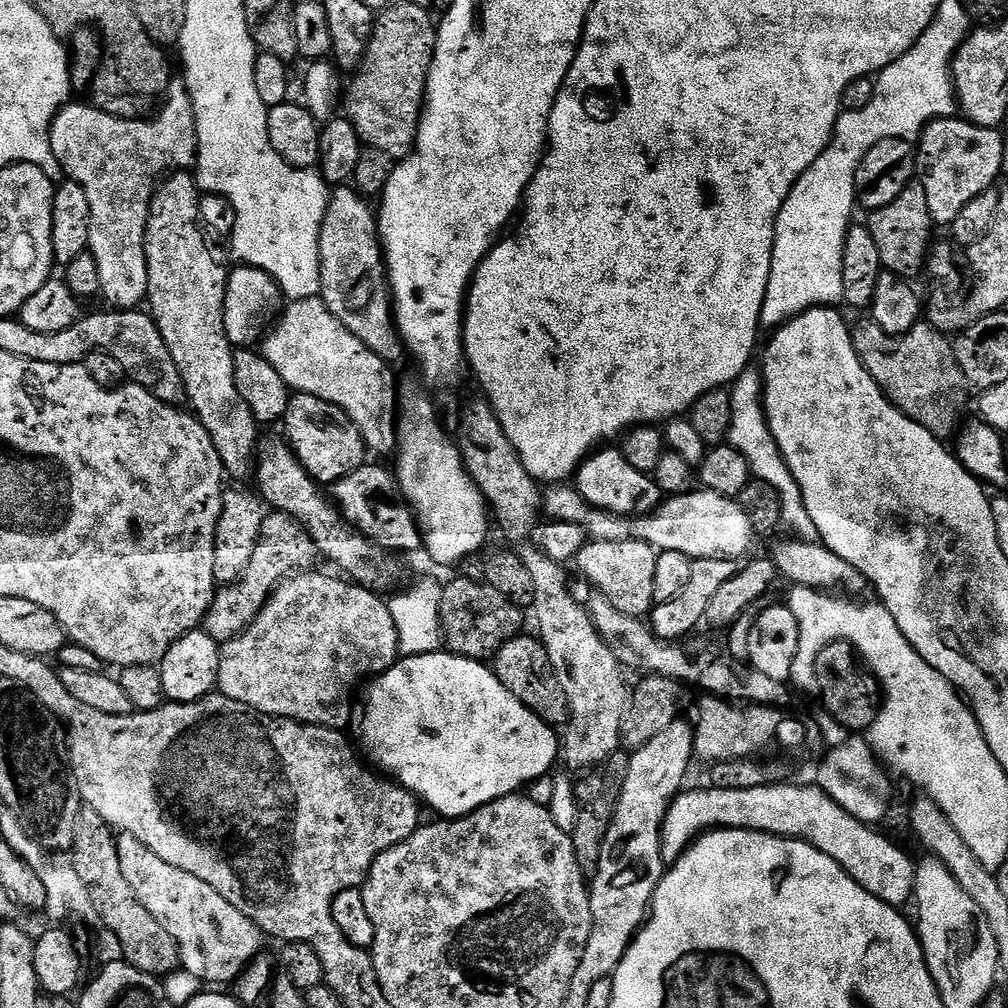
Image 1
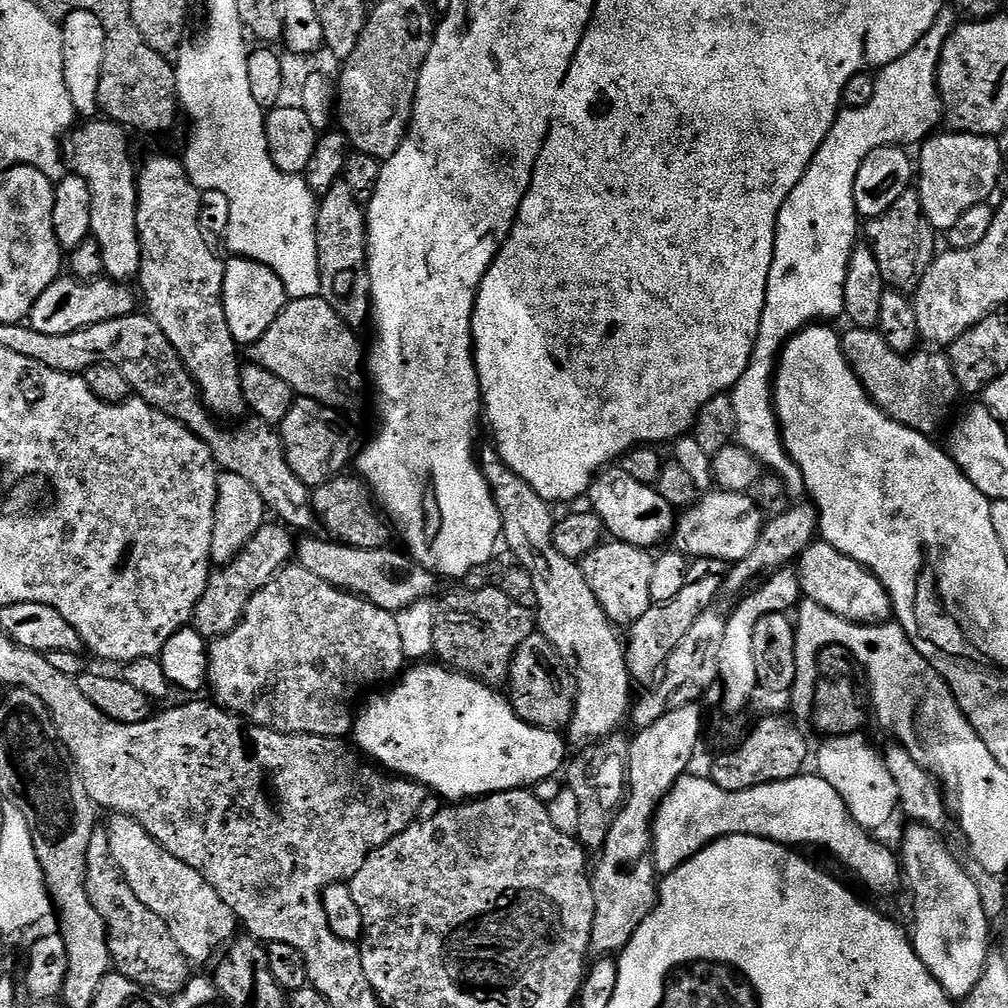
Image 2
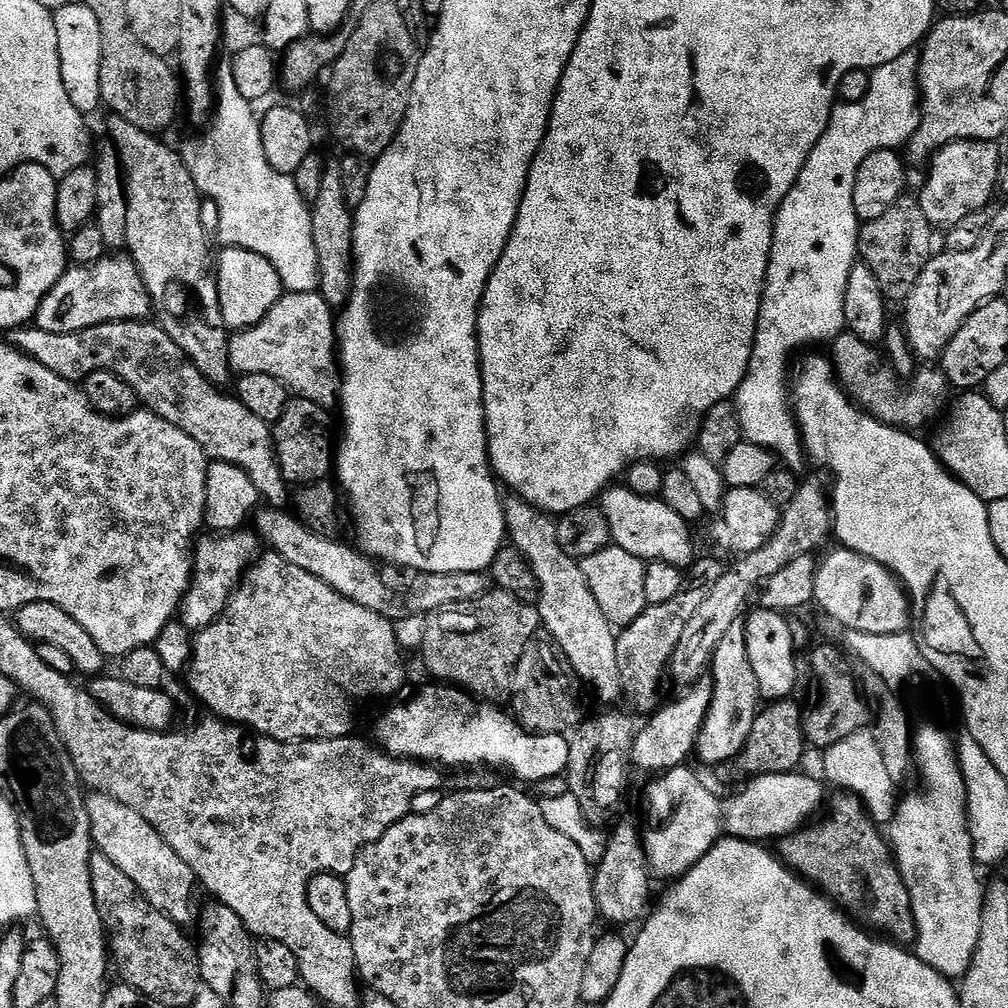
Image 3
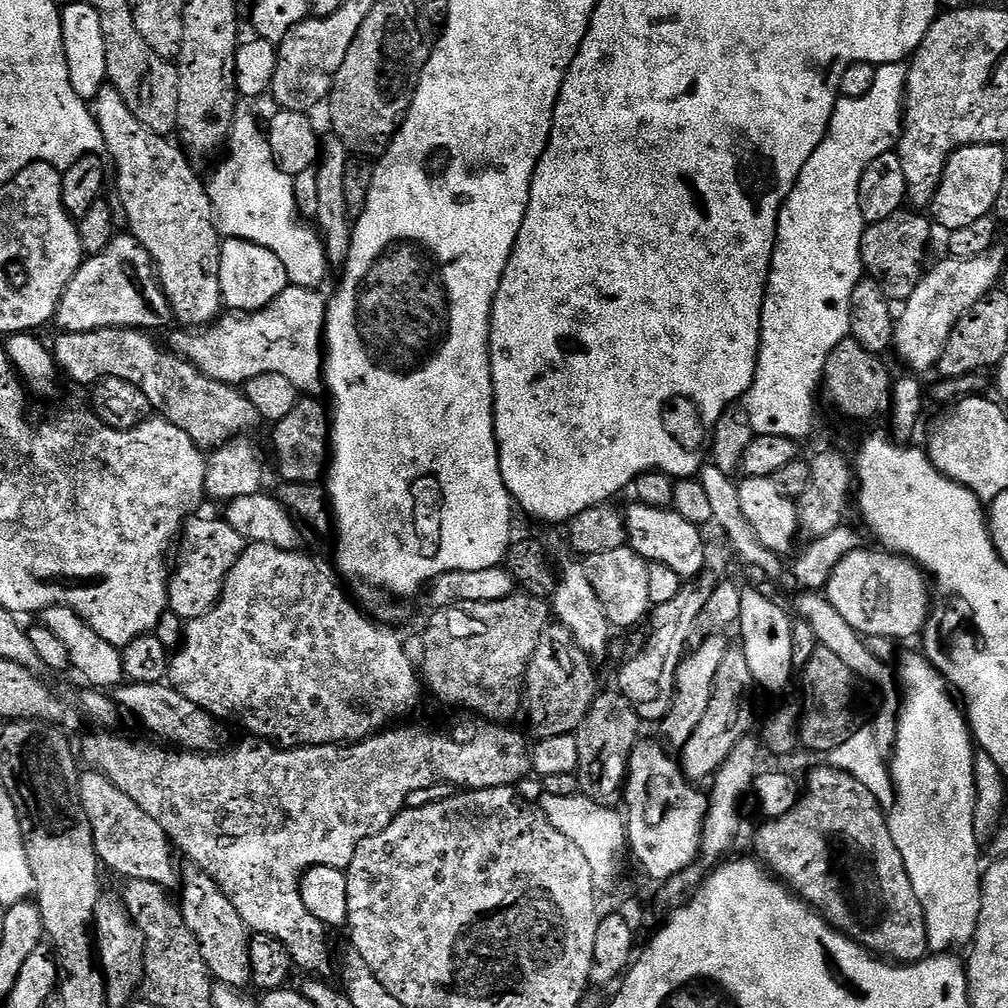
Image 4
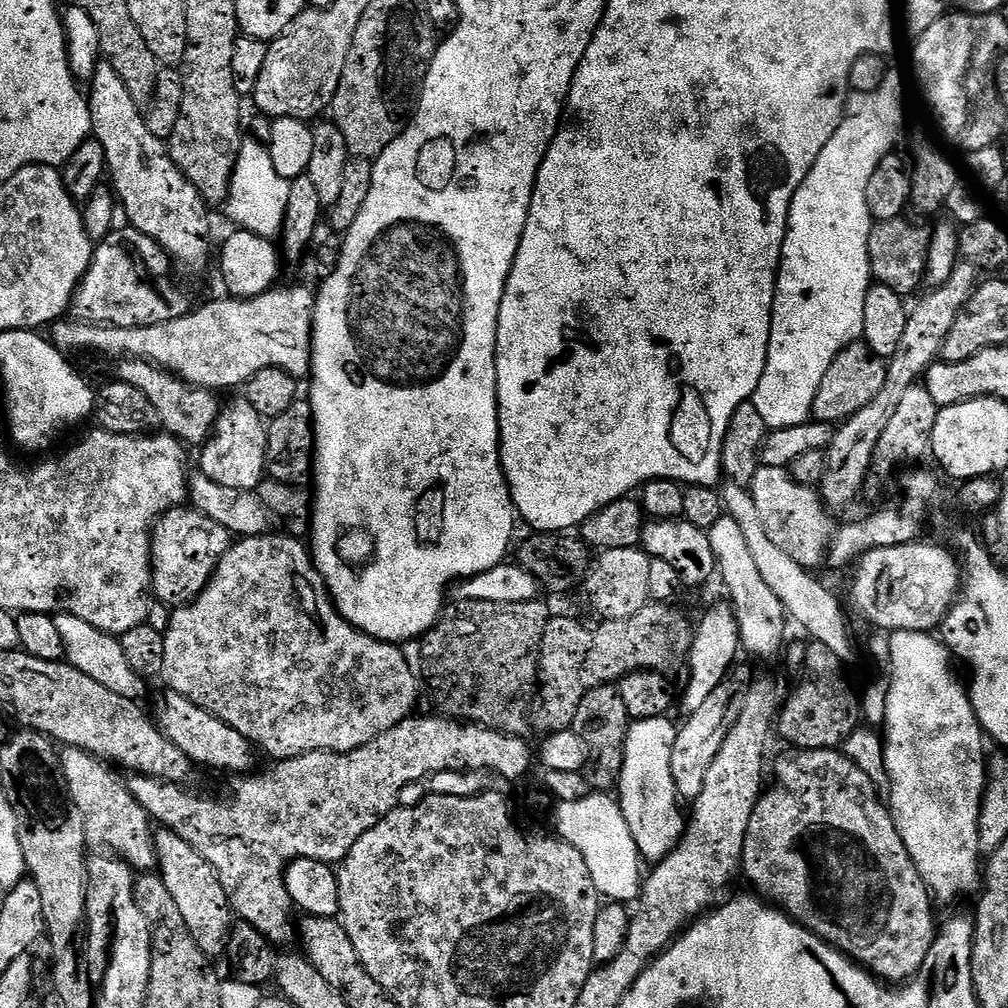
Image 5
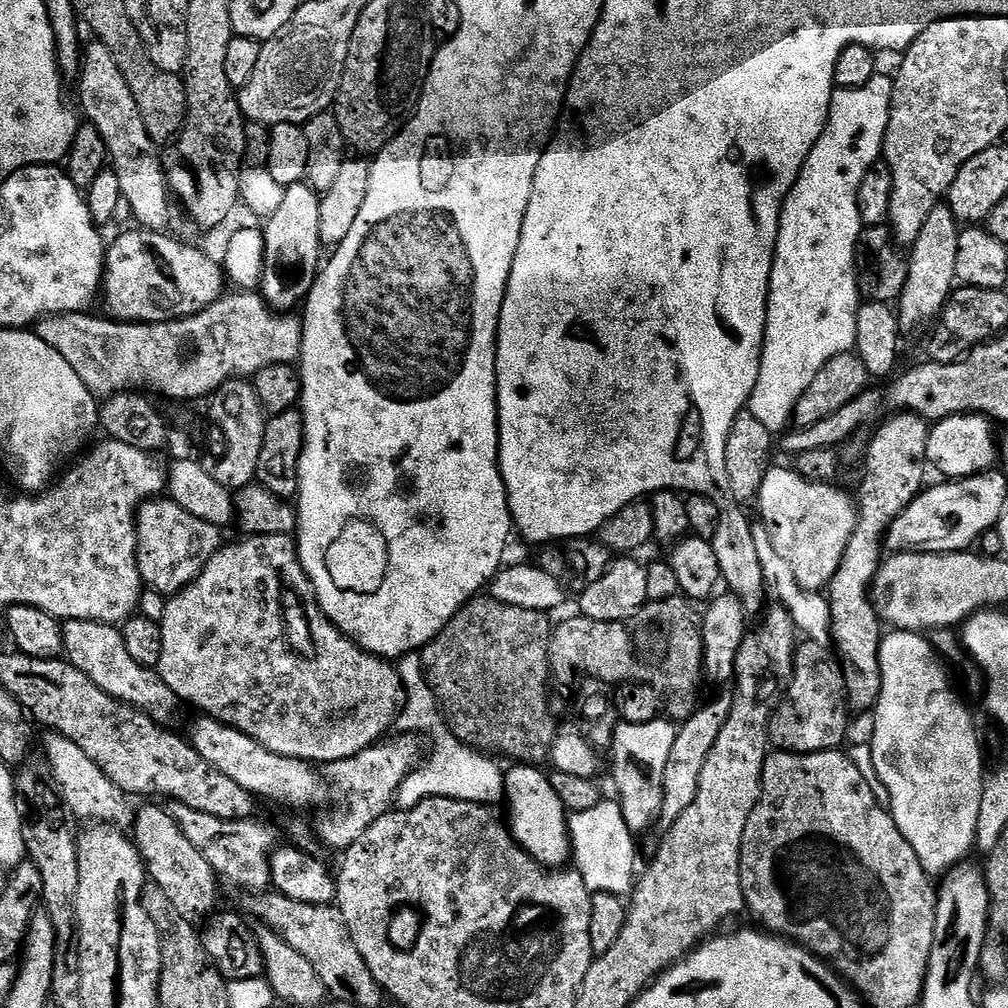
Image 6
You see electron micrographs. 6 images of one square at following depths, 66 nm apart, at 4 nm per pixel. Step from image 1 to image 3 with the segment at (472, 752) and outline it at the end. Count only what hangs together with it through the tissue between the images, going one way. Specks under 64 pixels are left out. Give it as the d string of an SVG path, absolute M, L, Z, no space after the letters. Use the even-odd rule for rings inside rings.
M440 686L432 687L436 688L426 689L417 700L412 700L409 704L400 704L397 708L390 709L377 722L374 740L385 752L410 760L431 762L436 766L449 764L452 768L464 768L467 764L489 764L492 768L505 768L506 771L513 772L518 779L529 780L529 782L563 776L567 773L570 762L570 740L567 735L542 734L538 736L527 732L507 711L506 713L499 712L496 708L480 708L467 716L466 713L460 712L464 704L460 701L459 691L445 690Z

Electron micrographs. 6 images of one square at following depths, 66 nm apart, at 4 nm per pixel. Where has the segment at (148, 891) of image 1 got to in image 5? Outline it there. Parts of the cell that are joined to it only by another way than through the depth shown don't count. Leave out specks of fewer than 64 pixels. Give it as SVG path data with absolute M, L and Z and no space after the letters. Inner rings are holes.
M65 747L60 753L60 765L68 783L70 798L78 814L82 814L89 849L103 850L115 856L137 873L151 873L156 868L154 824L148 812L134 798L127 783L123 779L120 781L115 776L117 773L105 761L80 748Z

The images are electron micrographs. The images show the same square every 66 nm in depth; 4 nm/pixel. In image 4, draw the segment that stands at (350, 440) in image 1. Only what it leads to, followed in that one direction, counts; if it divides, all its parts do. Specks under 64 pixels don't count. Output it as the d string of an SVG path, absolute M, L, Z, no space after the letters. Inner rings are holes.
M297 399L294 410L271 429L272 448L276 451L276 468L280 471L281 481L319 484L325 479L330 464L330 412L316 400L319 399Z

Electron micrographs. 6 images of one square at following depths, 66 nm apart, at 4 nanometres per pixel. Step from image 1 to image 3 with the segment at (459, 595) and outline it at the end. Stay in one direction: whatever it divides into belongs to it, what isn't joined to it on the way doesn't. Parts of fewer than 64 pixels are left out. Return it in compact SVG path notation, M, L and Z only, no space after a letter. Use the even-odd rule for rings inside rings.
M489 590L470 602L458 602L454 606L446 606L427 617L426 638L422 649L424 664L428 667L429 674L436 679L433 681L455 686L465 693L473 692L476 696L500 696L503 692L505 695L512 687L512 675L526 646L532 643L541 628L540 609L536 604L522 602L509 592Z

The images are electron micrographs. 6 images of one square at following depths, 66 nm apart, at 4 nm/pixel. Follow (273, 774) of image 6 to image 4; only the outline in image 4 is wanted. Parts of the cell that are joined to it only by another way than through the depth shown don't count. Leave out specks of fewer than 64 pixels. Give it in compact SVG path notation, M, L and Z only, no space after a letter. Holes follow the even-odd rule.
M125 682L115 689L114 699L117 708L127 715L129 712L134 719L140 720L141 726L146 731L157 736L155 737L157 741L167 742L185 752L216 754L221 751L220 739L224 736L223 730L220 729L223 728L221 721L206 710L202 710L202 706L194 706L194 702L186 698L186 694L178 694L178 690L167 682L163 684Z

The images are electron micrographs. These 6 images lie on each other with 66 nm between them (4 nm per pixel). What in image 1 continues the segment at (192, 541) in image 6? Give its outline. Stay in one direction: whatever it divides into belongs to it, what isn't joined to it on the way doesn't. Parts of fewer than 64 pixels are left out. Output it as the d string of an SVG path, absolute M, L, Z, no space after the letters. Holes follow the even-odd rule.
M269 511L262 522L253 557L250 558L243 576L232 584L223 585L217 591L204 616L203 631L219 645L230 642L238 634L245 632L254 622L254 618L258 618L262 606L281 580L311 569L315 560L318 560L316 543L310 538L308 531L294 518L290 518L290 514Z

